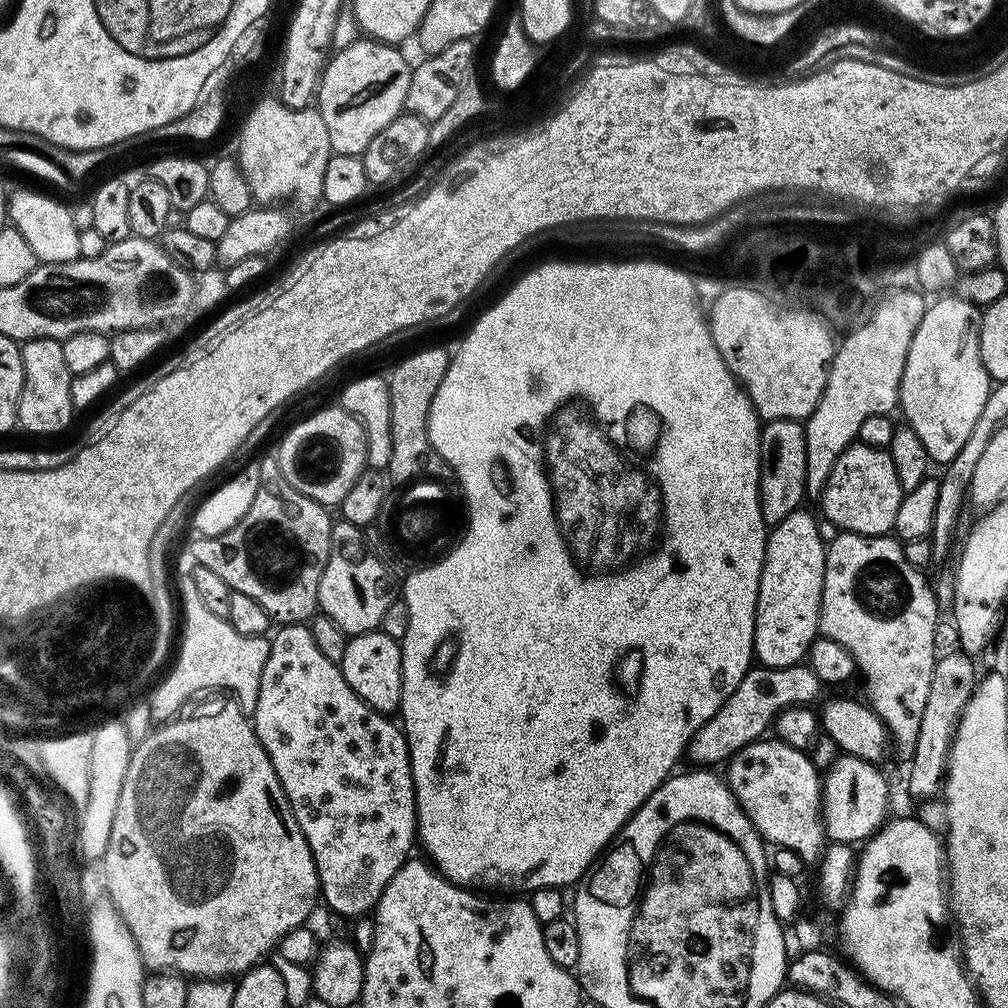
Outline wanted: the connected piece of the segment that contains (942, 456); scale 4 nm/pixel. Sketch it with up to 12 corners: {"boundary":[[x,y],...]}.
{"boundary":[[928,304],[898,408],[933,465],[966,446],[994,381],[981,309]]}

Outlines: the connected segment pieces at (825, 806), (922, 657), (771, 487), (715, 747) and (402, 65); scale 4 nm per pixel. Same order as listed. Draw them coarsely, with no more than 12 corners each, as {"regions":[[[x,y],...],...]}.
{"regions":[[[840,754],[822,776],[829,841],[859,845],[889,819],[888,780]],[[887,536],[824,554],[819,631],[911,761],[937,593]],[[799,420],[760,430],[764,523],[806,500],[806,438]],[[801,662],[753,666],[692,736],[687,759],[723,765],[788,707],[821,699]],[[358,38],[329,55],[314,104],[335,155],[362,157],[405,111],[414,68]]]}

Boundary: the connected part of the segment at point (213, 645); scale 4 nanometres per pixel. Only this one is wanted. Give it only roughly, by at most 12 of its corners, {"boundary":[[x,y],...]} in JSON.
{"boundary":[[180,576],[184,637],[153,721],[225,688],[255,709],[269,637],[238,634]]}

